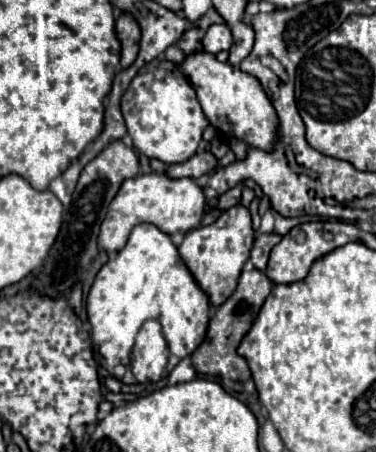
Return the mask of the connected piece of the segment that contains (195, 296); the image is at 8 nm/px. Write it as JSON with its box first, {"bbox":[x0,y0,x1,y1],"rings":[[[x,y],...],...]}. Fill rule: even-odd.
{"bbox":[86,223,210,383],"rings":[[[152,223],[136,225],[124,249],[98,271],[86,311],[100,363],[110,373],[122,363],[126,367],[122,383],[154,383],[168,377],[202,343],[210,321],[206,293],[194,281],[170,237]]]}

